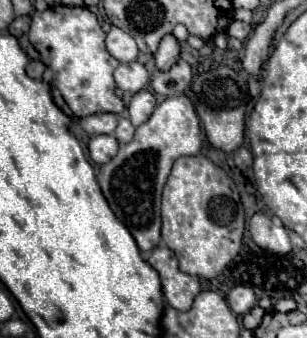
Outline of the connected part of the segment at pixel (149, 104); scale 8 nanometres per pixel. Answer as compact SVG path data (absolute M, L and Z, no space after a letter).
M149 90L137 92L129 102L129 118L131 118L133 126L141 126L143 122L147 122L155 110L155 104L157 104L157 100L155 100L153 92L149 92Z

